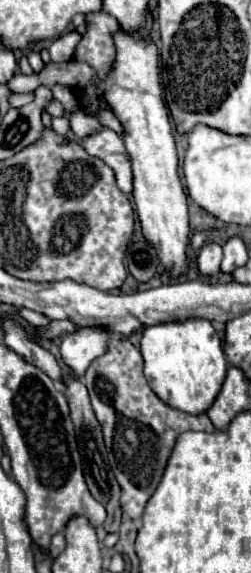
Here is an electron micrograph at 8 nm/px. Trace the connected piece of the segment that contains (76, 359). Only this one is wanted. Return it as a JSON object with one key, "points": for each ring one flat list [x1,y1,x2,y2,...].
{"points":[[83,327,65,335,59,345,63,363,75,373,75,377,83,377,91,361,107,351,107,339,109,333,99,327]]}

